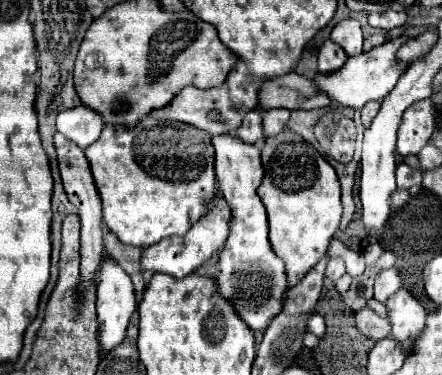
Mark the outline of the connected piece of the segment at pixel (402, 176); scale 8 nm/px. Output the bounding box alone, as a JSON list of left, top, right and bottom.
[396,164,422,188]

